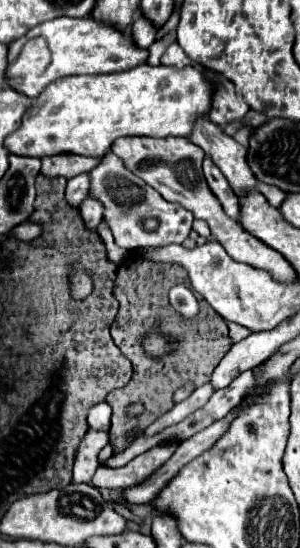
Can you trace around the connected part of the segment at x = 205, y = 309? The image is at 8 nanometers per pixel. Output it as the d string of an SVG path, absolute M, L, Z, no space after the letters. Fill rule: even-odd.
M130 255L118 269L118 277L116 277L116 287L114 287L114 295L120 301L120 309L118 315L110 327L112 331L112 339L118 345L118 349L122 351L122 355L126 355L132 361L132 379L126 387L110 391L110 395L106 397L106 403L112 407L112 429L110 429L110 443L116 449L126 449L126 445L130 445L132 441L126 437L130 429L138 429L144 431L150 423L154 423L160 415L164 415L164 411L170 411L174 407L172 395L178 387L186 385L188 381L202 385L204 383L204 373L212 373L216 369L216 365L220 363L220 359L230 351L230 339L226 323L224 321L210 321L212 325L208 327L208 319L222 319L218 317L218 313L212 311L212 307L208 303L200 301L200 311L194 319L186 319L182 317L178 311L172 309L172 305L168 303L168 291L172 289L172 285L190 285L188 273L182 265L154 265L150 261L142 261L136 255ZM194 321L206 321L204 331L198 329L194 331ZM150 329L162 329L168 337L176 339L178 349L170 355L164 355L160 359L150 359L142 353L142 345L140 339L144 337L146 331ZM132 403L142 403L144 411L140 415L130 415L128 407Z

